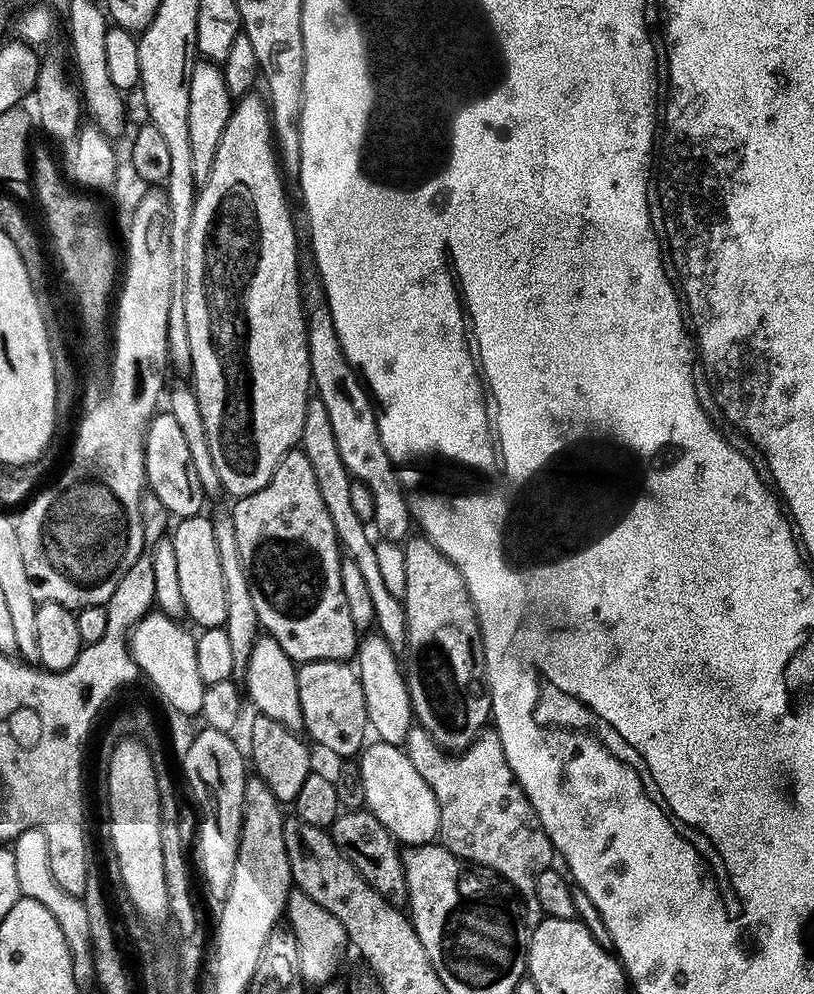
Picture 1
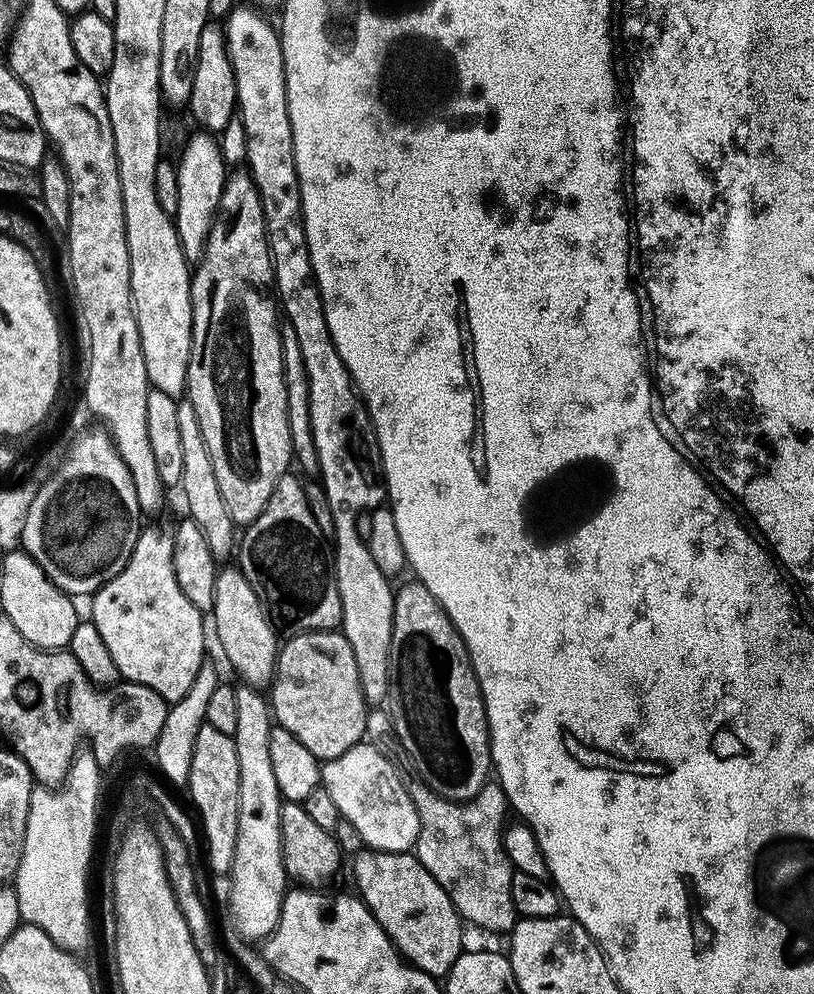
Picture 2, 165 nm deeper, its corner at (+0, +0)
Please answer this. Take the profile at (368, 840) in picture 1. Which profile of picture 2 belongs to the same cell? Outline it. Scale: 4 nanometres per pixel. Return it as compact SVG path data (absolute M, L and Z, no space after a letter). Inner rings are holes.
M368 848L357 853L351 862L355 891L392 939L397 952L427 976L447 977L465 947L465 925L446 890L434 882L434 874L412 852L380 852Z

